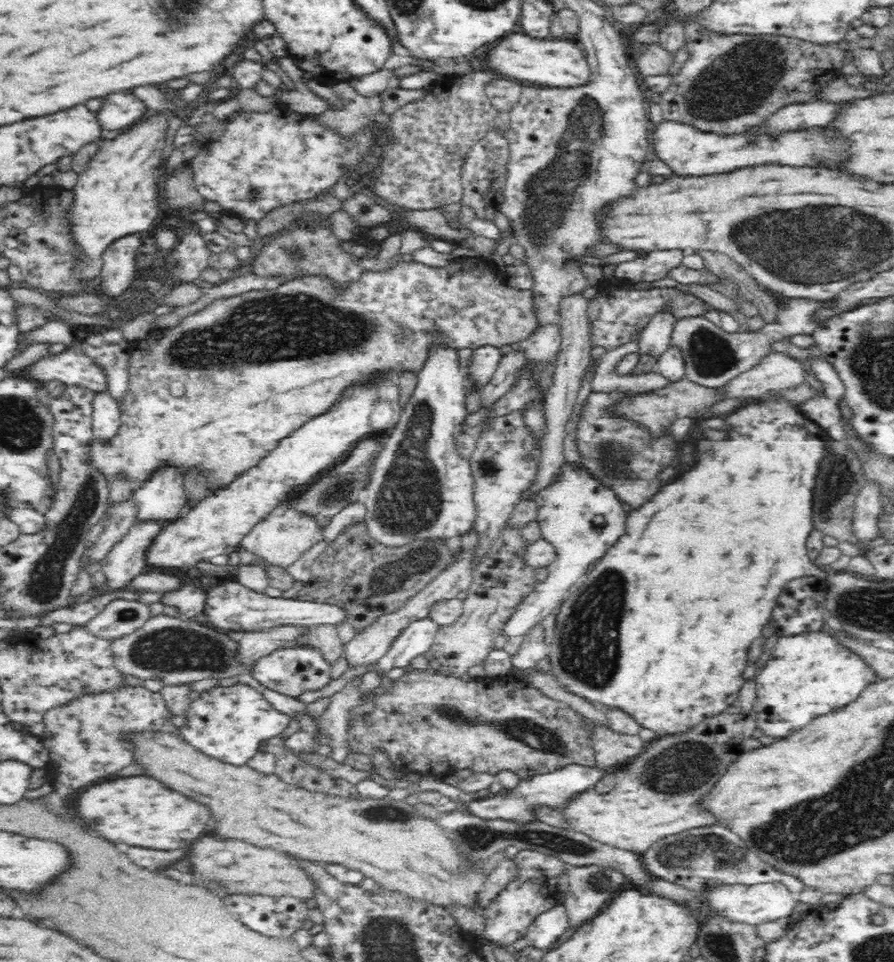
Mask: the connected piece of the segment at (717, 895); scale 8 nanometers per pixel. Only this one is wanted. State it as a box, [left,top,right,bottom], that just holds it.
[702,882,798,926]

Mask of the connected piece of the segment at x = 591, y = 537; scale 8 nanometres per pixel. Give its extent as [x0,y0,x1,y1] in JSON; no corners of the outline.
[499,463,628,638]

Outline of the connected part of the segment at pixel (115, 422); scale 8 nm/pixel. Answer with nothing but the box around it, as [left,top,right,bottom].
[92,394,122,444]

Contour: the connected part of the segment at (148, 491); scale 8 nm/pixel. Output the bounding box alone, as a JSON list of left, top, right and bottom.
[132,464,187,520]

